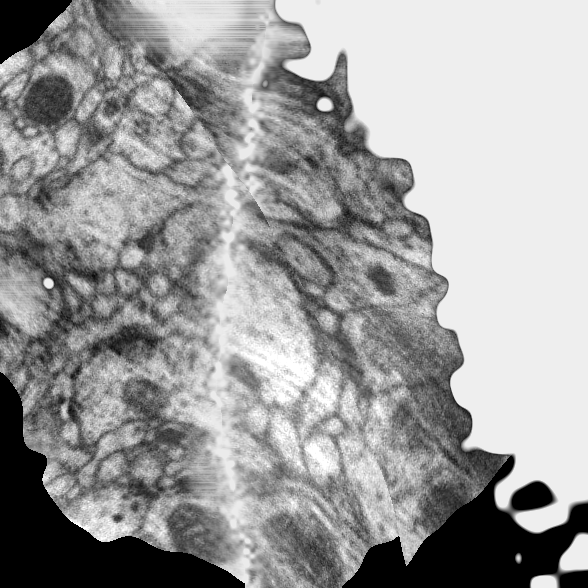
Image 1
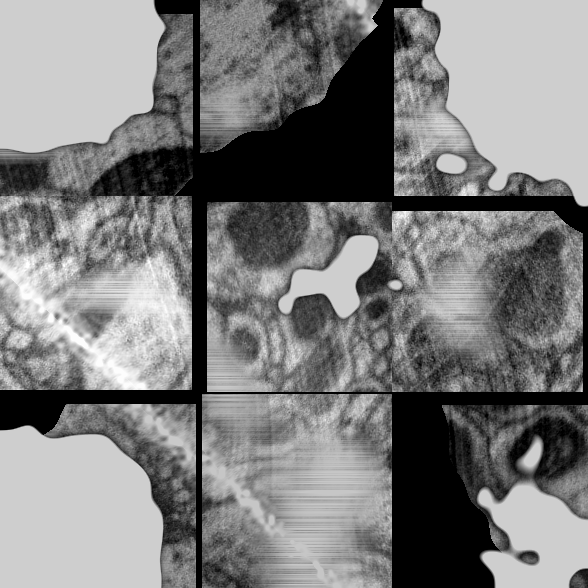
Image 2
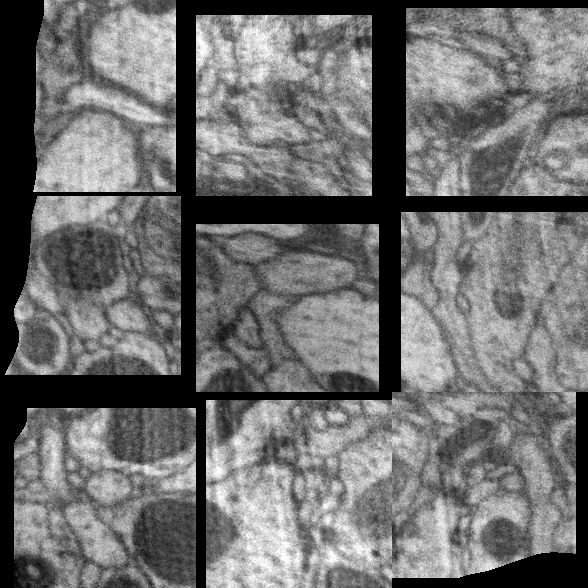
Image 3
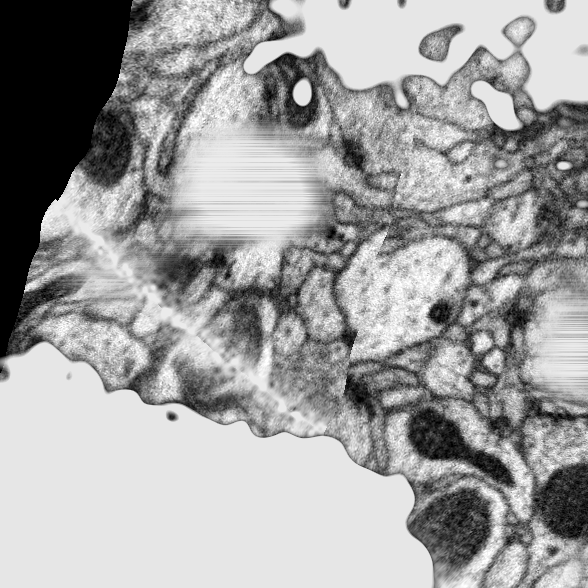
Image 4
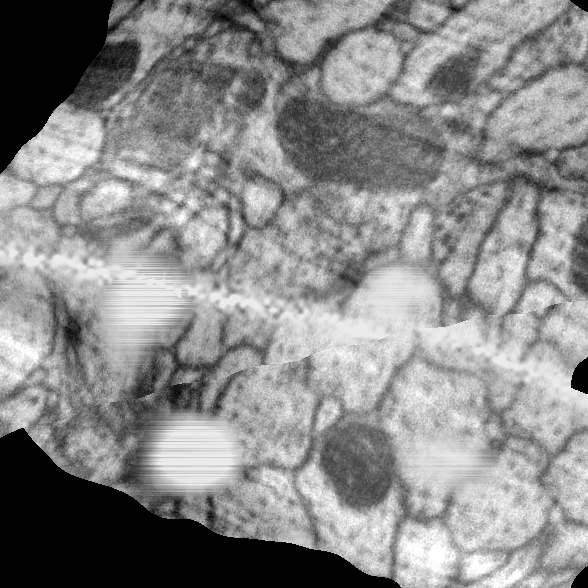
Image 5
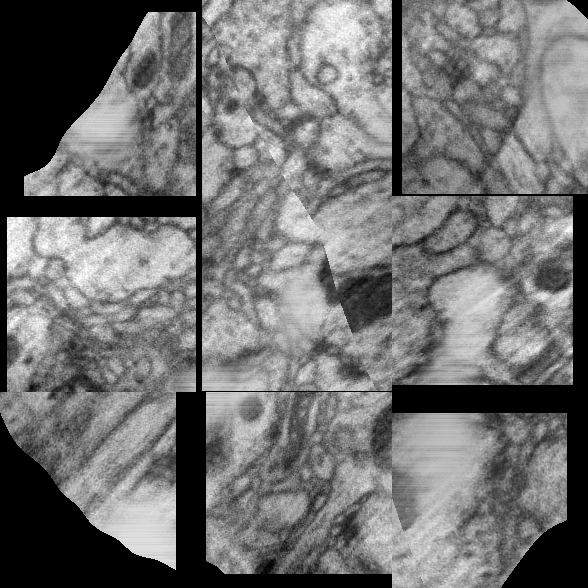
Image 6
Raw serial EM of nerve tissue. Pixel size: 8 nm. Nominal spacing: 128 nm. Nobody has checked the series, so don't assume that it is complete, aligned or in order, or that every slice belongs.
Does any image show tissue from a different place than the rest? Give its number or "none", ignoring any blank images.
5

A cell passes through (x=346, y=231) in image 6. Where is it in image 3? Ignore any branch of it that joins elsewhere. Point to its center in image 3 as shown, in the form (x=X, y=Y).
(x=358, y=345)

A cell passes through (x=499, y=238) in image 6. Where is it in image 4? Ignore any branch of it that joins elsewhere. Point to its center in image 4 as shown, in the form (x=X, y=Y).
(x=290, y=336)

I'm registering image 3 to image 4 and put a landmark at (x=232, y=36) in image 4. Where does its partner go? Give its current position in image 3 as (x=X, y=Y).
(x=536, y=67)

